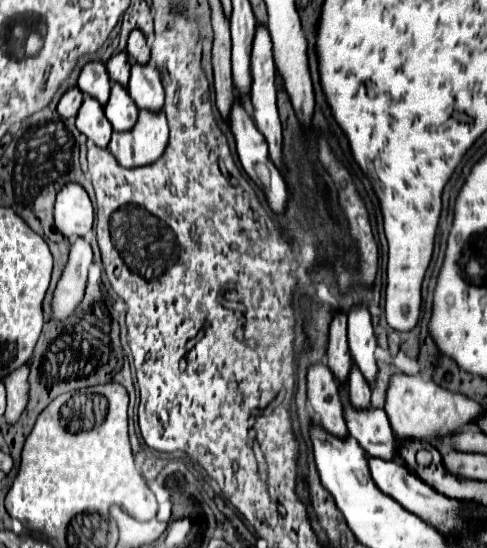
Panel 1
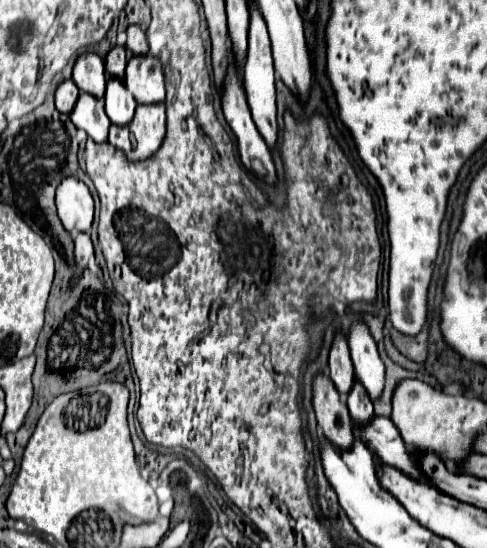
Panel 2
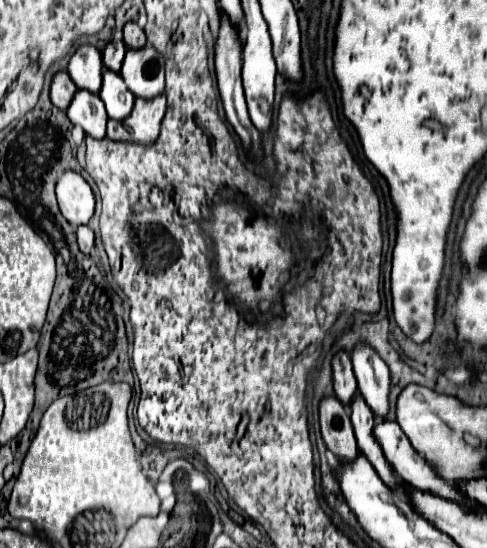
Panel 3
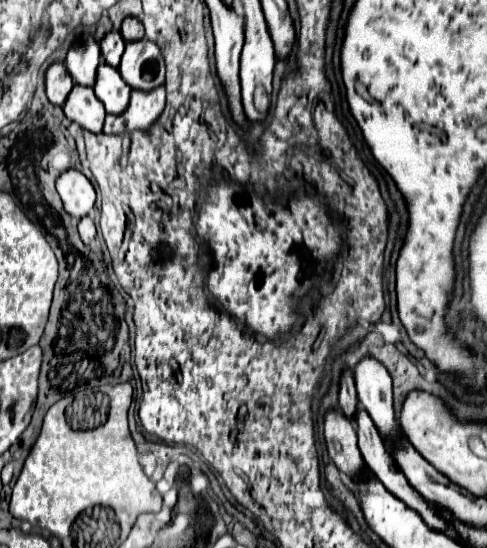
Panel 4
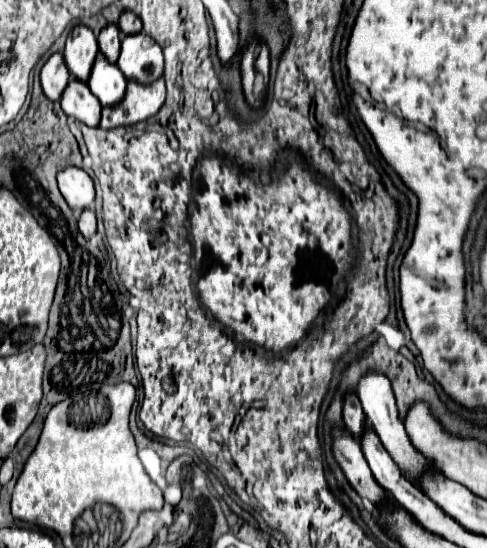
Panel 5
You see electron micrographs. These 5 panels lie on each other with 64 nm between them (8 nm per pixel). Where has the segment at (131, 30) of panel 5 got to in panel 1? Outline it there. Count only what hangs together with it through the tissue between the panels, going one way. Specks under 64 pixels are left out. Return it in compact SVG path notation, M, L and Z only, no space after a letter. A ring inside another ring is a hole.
M134 30L128 38L128 56L132 62L138 62L138 64L150 62L150 48L148 48L146 38L140 30Z

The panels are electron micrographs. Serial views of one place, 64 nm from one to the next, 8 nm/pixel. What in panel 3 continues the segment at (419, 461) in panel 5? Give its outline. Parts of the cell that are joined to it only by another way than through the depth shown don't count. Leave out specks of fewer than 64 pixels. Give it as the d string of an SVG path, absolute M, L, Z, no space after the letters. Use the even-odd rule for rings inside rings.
M356 344L352 350L354 374L358 380L358 392L372 408L372 412L382 418L388 414L388 390L390 390L390 372L384 360L372 352L366 344Z

